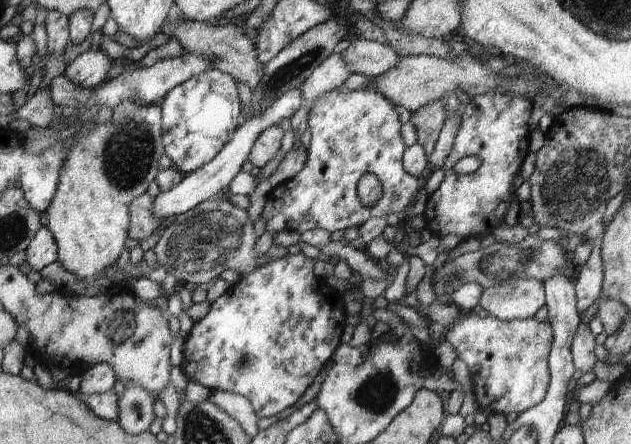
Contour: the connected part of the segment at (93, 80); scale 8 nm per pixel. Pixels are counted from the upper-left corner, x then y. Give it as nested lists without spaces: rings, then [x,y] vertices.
[[[90,50],[69,62],[63,76],[67,76],[75,86],[92,89],[107,78],[111,66],[113,62],[104,50]]]

